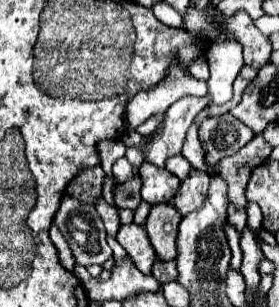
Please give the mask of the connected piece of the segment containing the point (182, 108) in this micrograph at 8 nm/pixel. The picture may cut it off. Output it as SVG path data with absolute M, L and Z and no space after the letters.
M183 96L181 100L177 100L165 114L163 120L163 132L151 136L141 136L135 130L125 132L123 142L127 146L141 146L145 148L145 160L149 160L151 164L157 164L159 168L163 168L165 160L169 156L175 156L181 152L181 144L185 140L185 132L189 128L189 124L195 120L195 116L209 106L211 96Z

